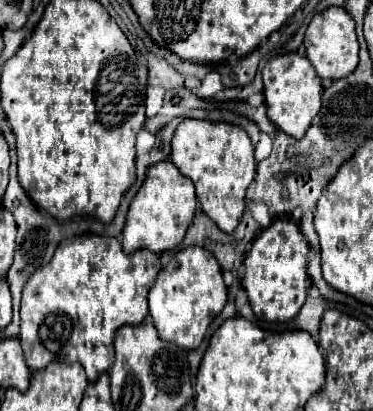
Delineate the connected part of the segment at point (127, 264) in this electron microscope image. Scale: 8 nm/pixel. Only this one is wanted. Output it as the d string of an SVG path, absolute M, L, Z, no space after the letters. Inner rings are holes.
M77 235L65 239L51 263L35 271L23 289L19 341L27 367L37 371L51 361L79 361L91 383L99 379L115 361L115 331L123 325L139 325L147 317L147 293L159 271L157 253L139 249L127 255L115 237Z

